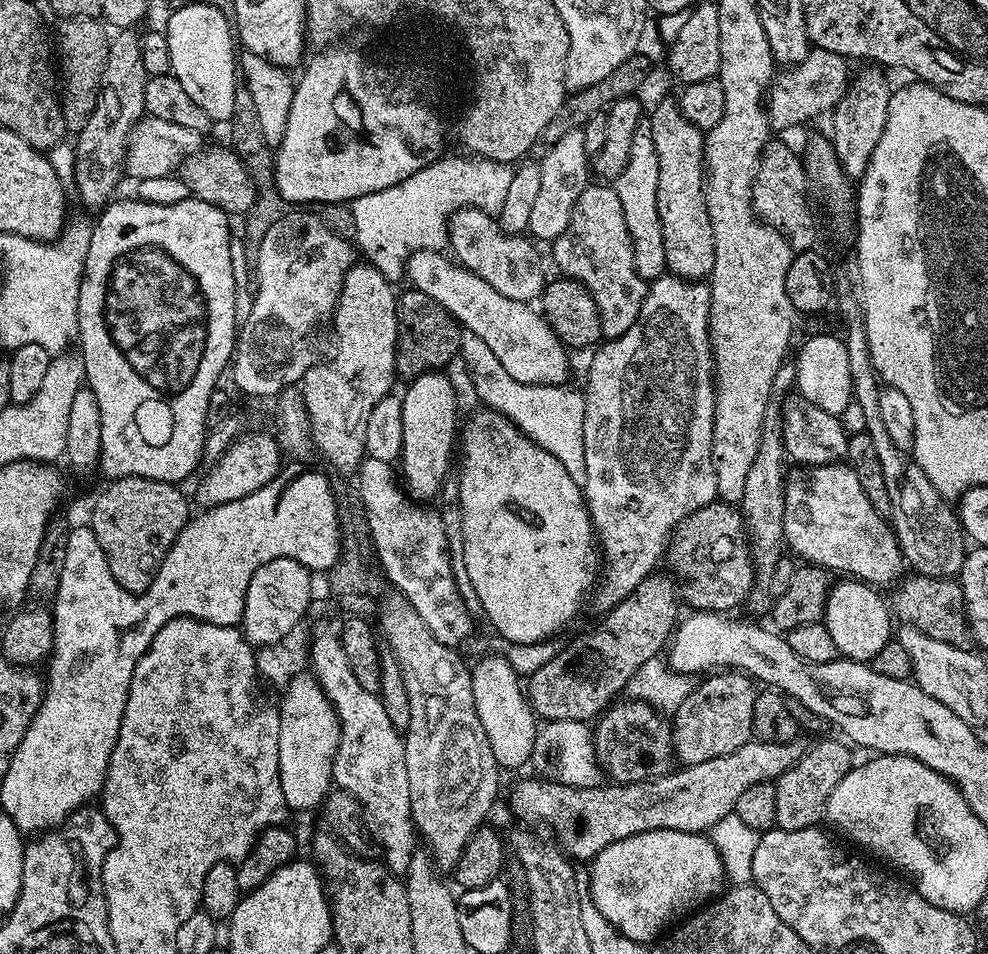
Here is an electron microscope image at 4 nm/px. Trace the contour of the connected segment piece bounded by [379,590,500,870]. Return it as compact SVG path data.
M389 591L389 596L380 604L380 628L382 638L388 642L387 647L394 654L394 658L398 662L398 670L402 670L402 683L406 686L406 695L410 697L410 726L407 732L403 733L404 737L404 753L406 754L406 774L410 774L410 810L412 811L412 820L416 823L419 835L428 845L427 851L433 860L436 861L437 869L448 870L455 869L458 858L462 858L462 850L466 846L466 842L470 842L470 838L476 833L477 828L485 823L484 820L488 816L488 811L492 808L492 803L496 800L496 795L500 792L500 768L496 765L498 754L494 750L490 750L490 742L486 738L486 730L482 730L482 722L478 722L478 710L474 710L474 690L472 689L472 674L469 665L464 665L464 660L459 655L457 649L446 646L442 642L438 642L438 638L434 638L434 634L430 634L430 629L426 626L426 622L422 622L422 618L418 615L418 610L414 610L414 606L410 606L410 602L406 597L400 595L399 592Z

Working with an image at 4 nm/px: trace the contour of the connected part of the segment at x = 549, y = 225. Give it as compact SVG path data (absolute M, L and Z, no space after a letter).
M580 130L568 132L562 138L551 141L547 147L548 153L538 160L542 182L538 186L538 195L530 213L528 232L537 241L551 242L564 233L566 226L570 226L574 202L578 202L578 194L582 194L584 187L590 182L590 157L584 133Z

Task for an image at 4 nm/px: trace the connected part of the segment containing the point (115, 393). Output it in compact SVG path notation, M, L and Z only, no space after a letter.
M139 198L120 200L117 204L109 203L100 214L100 221L92 228L92 237L86 240L84 278L78 294L78 351L84 357L87 387L94 390L98 410L102 410L102 450L98 468L108 475L109 481L119 480L122 476L137 476L179 485L180 480L186 479L199 466L200 460L205 459L206 410L210 394L221 383L220 375L223 372L225 375L236 351L238 321L235 316L234 267L231 266L234 232L228 229L230 216L224 209L195 198L174 205L154 205Z

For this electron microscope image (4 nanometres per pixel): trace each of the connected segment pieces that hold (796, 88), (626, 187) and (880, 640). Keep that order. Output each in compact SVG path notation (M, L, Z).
M813 47L803 62L789 67L785 71L788 73L771 85L770 99L766 104L771 127L792 128L802 123L807 116L816 116L819 112L831 113L848 90L848 67L849 61L837 52Z
M642 122L634 130L634 143L630 145L630 158L626 170L614 181L618 199L622 202L622 215L626 217L626 230L634 250L634 270L649 282L668 272L666 242L662 242L662 220L658 218L658 150L654 150L652 125Z
M844 578L841 581L841 584L831 585L822 623L826 630L830 630L830 638L834 638L836 651L843 659L870 662L874 654L878 654L878 650L882 650L882 646L886 646L893 639L893 613L886 600L876 593L879 591L873 585L855 578Z

